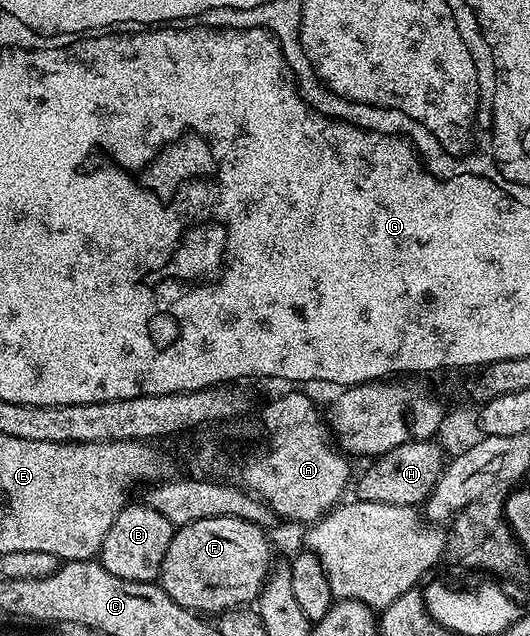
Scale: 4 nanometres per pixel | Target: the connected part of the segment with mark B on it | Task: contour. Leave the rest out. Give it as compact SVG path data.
M125 504L124 509L118 511L118 519L114 519L110 531L106 531L106 539L102 539L98 560L110 575L118 575L118 579L156 581L162 571L162 559L166 559L166 547L170 547L174 527L170 519L158 515L154 507L132 504Z

